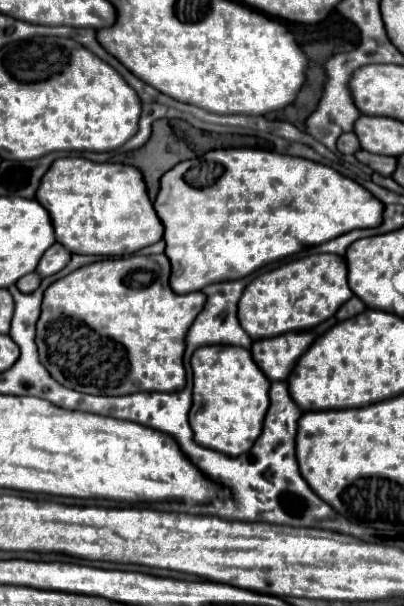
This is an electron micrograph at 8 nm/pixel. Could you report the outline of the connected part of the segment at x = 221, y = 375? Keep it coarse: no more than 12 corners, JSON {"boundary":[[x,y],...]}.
{"boundary":[[244,347],[192,355],[196,443],[232,457],[262,433],[270,381]]}

